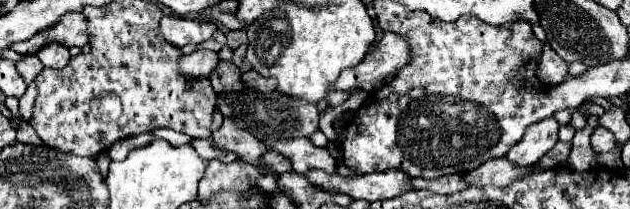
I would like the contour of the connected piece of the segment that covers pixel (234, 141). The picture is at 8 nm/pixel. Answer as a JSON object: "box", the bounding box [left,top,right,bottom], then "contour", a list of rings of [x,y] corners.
{"box":[214,117,270,175],"contour":[[[224,117],[224,123],[218,131],[214,131],[214,145],[218,145],[220,149],[226,149],[226,151],[234,151],[238,153],[244,161],[252,163],[252,165],[258,165],[258,169],[266,175],[270,171],[266,171],[260,163],[260,157],[262,153],[266,153],[266,145],[262,141],[258,141],[252,133],[248,133],[246,129],[238,127],[236,119],[232,117]]]}

